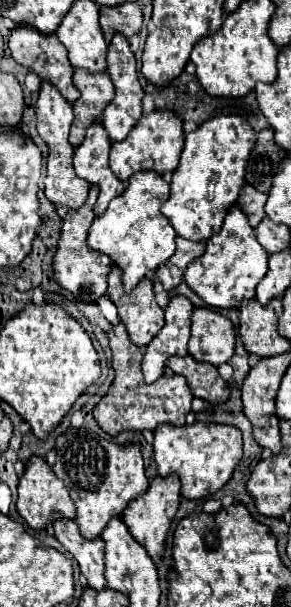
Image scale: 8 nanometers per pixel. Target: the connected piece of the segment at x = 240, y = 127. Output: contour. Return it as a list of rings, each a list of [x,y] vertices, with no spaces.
[[[222,114],[206,120],[204,124],[198,126],[198,130],[194,130],[186,136],[178,172],[174,172],[172,182],[170,182],[170,198],[162,206],[162,214],[168,218],[168,222],[172,224],[172,228],[176,230],[178,236],[190,238],[192,242],[206,242],[210,236],[220,232],[224,216],[236,204],[240,190],[244,186],[246,164],[248,164],[250,152],[254,150],[254,142],[256,142],[256,132],[244,118],[222,116]]]

